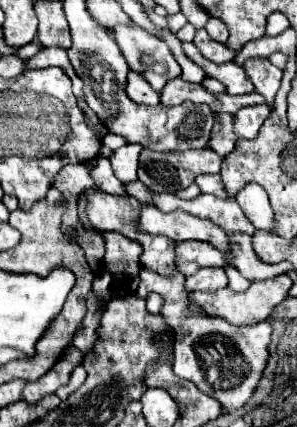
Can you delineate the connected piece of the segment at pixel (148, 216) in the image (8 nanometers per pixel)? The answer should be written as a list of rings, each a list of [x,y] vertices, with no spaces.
[[[144,204],[140,218],[138,218],[138,228],[140,228],[140,232],[162,234],[176,242],[180,242],[180,240],[210,242],[212,246],[220,248],[220,252],[224,252],[224,254],[228,252],[228,236],[220,226],[212,224],[210,220],[190,216],[182,210],[166,214],[154,206]]]

